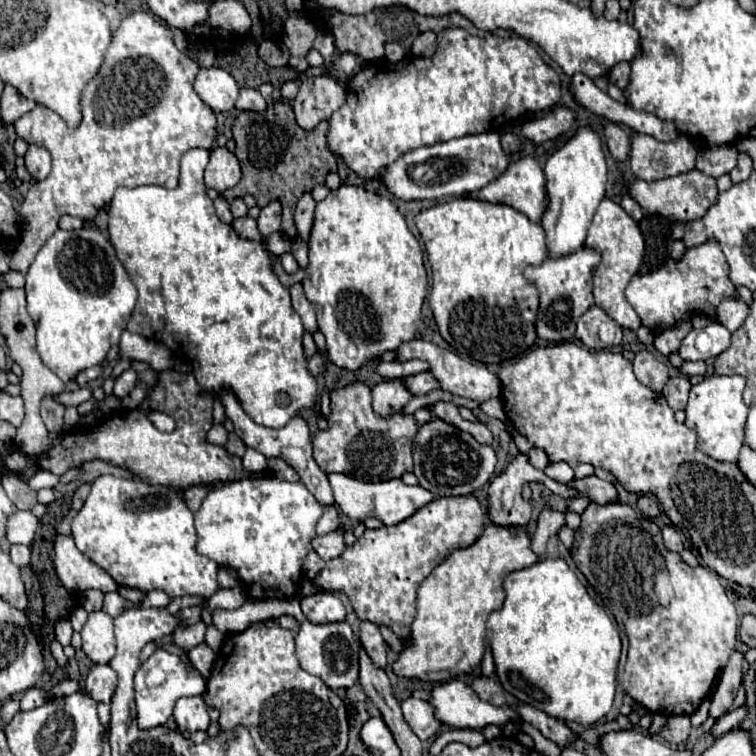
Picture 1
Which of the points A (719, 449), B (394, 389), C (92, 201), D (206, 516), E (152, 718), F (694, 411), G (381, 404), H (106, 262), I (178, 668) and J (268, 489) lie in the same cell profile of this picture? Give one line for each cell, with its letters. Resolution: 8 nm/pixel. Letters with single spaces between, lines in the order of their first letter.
A F
B G
C
D J
E I
H

